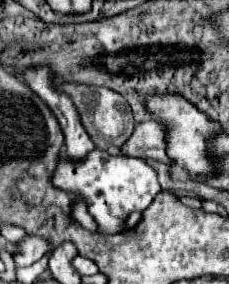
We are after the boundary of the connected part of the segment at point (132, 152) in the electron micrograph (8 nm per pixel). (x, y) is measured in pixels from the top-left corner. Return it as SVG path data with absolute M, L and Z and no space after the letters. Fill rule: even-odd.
M150 119L136 125L130 139L122 145L122 155L126 157L140 157L140 159L154 159L170 165L170 157L166 153L166 125Z

